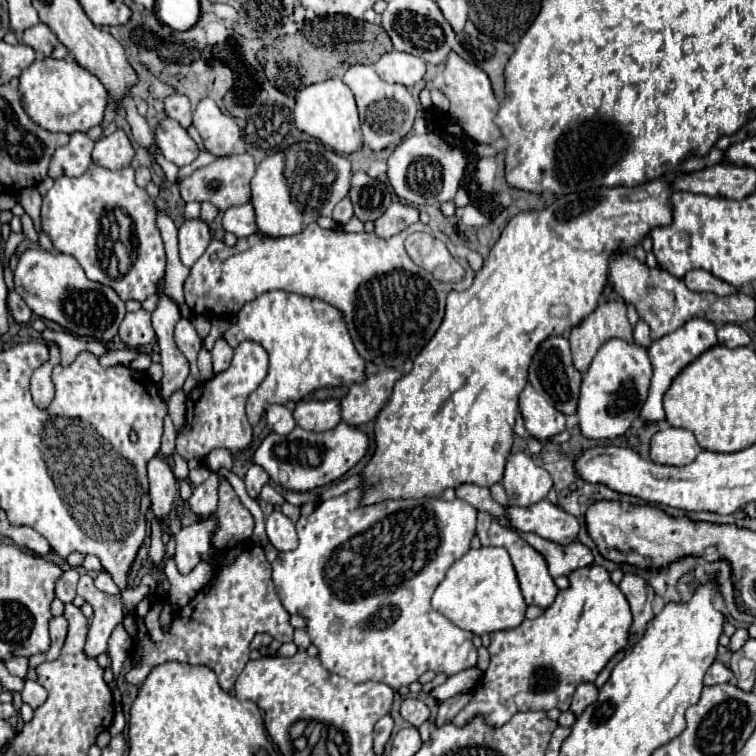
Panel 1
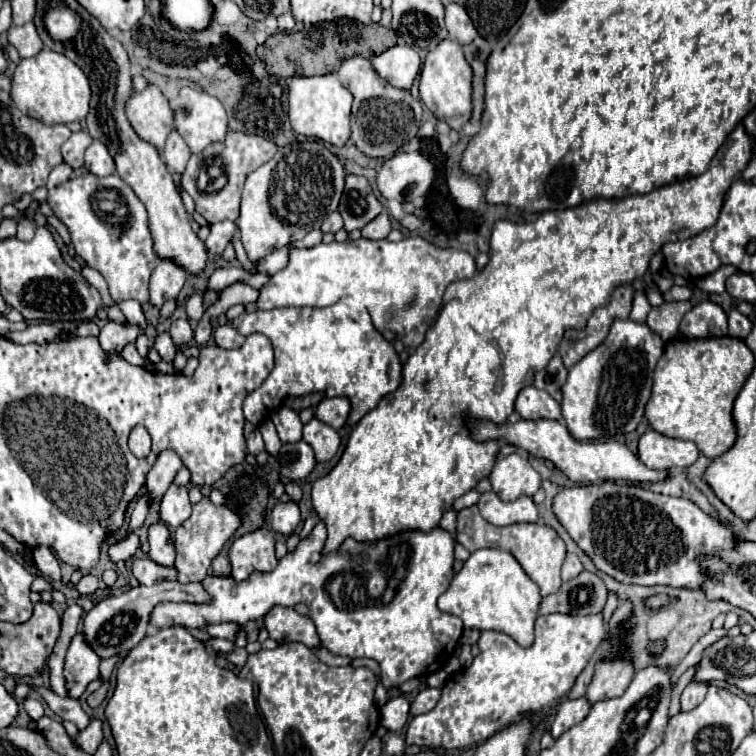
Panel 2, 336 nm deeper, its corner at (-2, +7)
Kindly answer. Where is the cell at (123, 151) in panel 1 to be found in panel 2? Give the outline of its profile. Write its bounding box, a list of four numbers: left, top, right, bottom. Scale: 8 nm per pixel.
[85,140,115,176]

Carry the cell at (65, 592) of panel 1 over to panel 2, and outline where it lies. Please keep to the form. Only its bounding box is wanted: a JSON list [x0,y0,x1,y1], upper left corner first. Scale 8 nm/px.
[75,574,97,594]

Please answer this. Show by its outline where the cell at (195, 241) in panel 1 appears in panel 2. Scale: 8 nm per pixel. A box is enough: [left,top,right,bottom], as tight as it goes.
[149,258,189,308]

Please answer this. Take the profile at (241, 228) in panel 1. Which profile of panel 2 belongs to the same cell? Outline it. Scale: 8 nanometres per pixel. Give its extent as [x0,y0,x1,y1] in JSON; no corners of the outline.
[205,220,237,254]

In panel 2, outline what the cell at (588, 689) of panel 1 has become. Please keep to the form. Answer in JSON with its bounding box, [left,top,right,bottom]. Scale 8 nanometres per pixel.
[551,696,591,738]

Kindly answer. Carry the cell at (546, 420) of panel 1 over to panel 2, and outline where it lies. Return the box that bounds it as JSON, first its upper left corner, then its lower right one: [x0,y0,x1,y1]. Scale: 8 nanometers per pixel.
[515,386,561,420]

